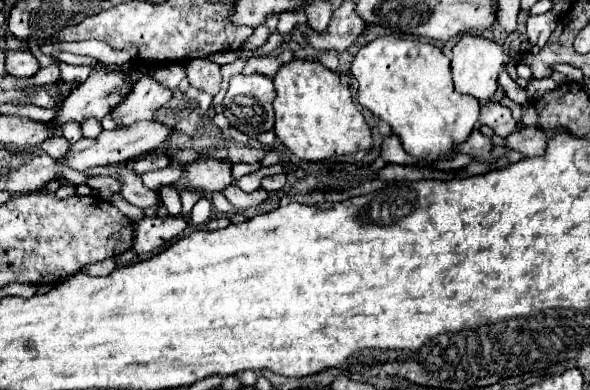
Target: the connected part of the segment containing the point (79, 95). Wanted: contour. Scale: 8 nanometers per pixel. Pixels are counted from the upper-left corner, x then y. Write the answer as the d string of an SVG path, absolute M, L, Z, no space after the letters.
M92 72L88 80L62 102L56 118L50 122L50 128L58 128L58 134L66 122L82 124L86 118L102 120L112 106L124 100L130 88L132 86L124 80L124 76L120 76L120 72Z

